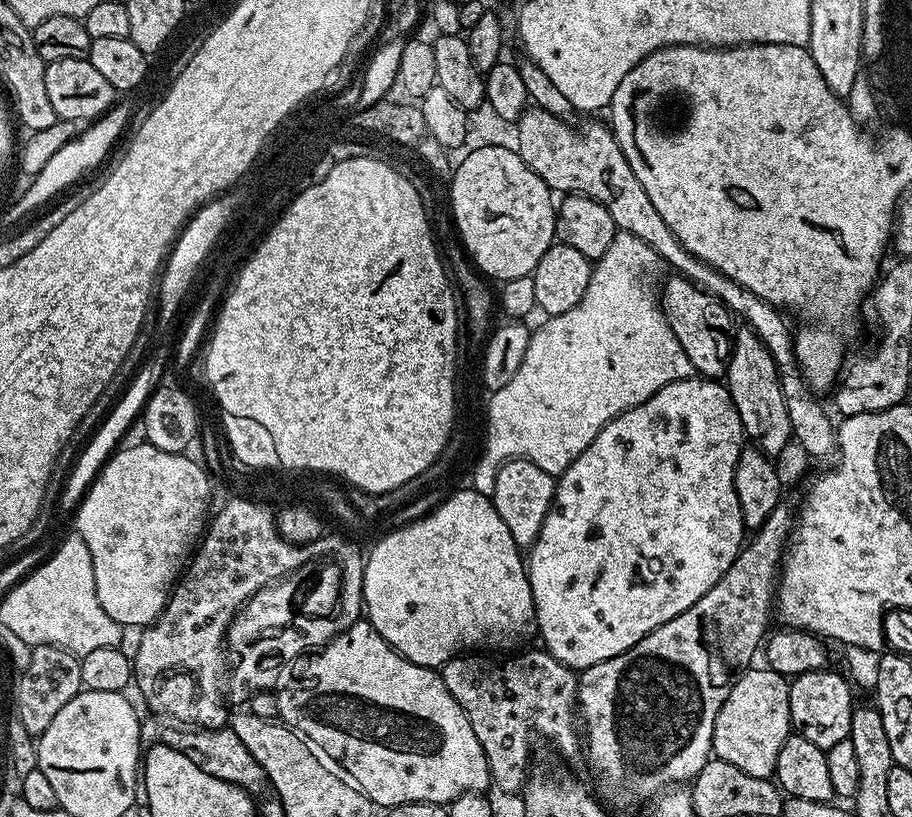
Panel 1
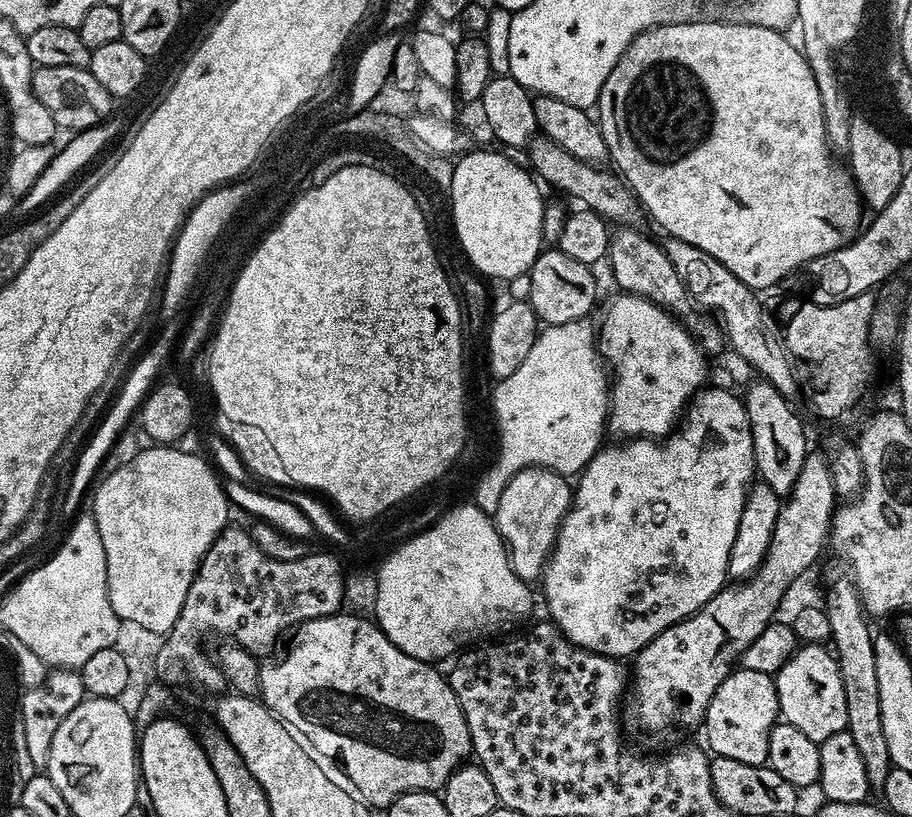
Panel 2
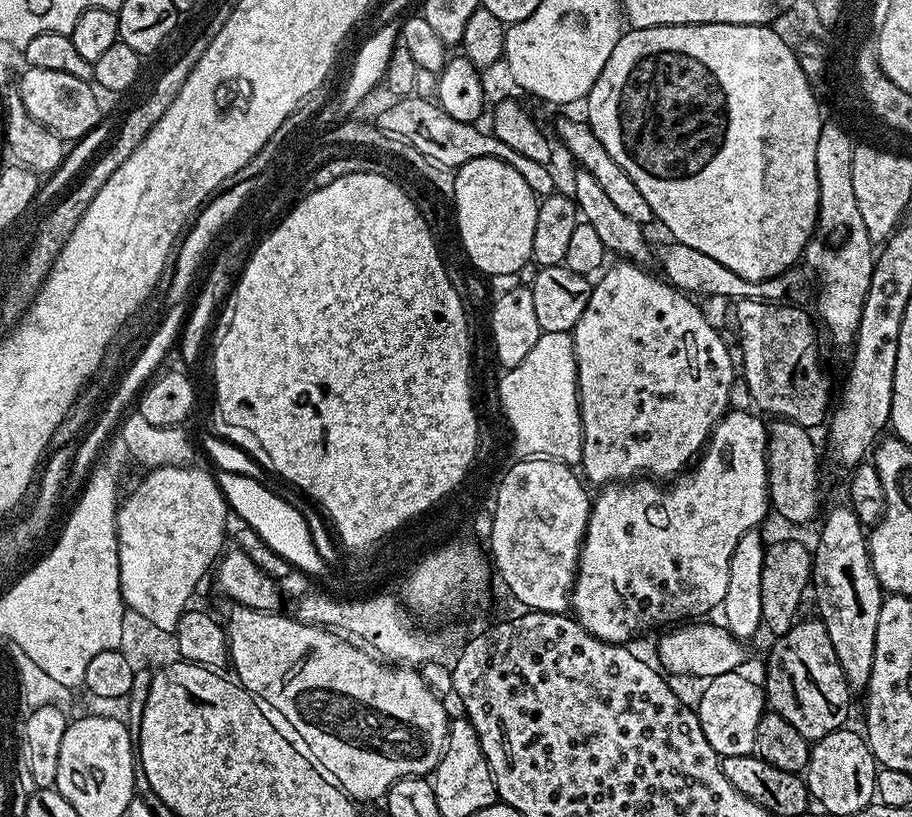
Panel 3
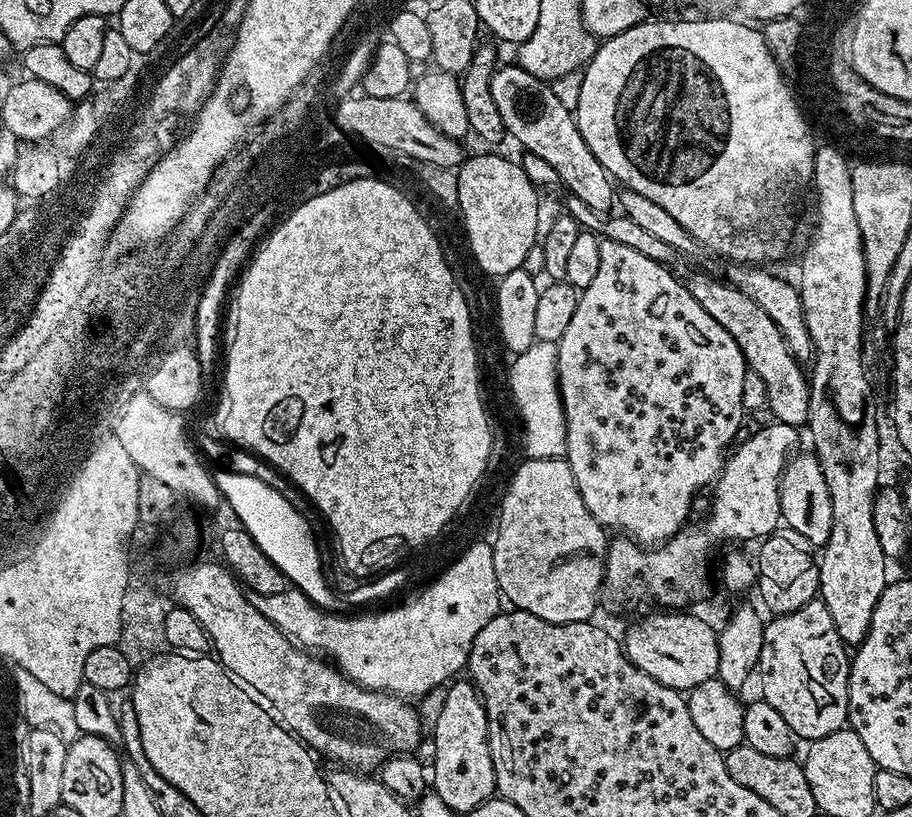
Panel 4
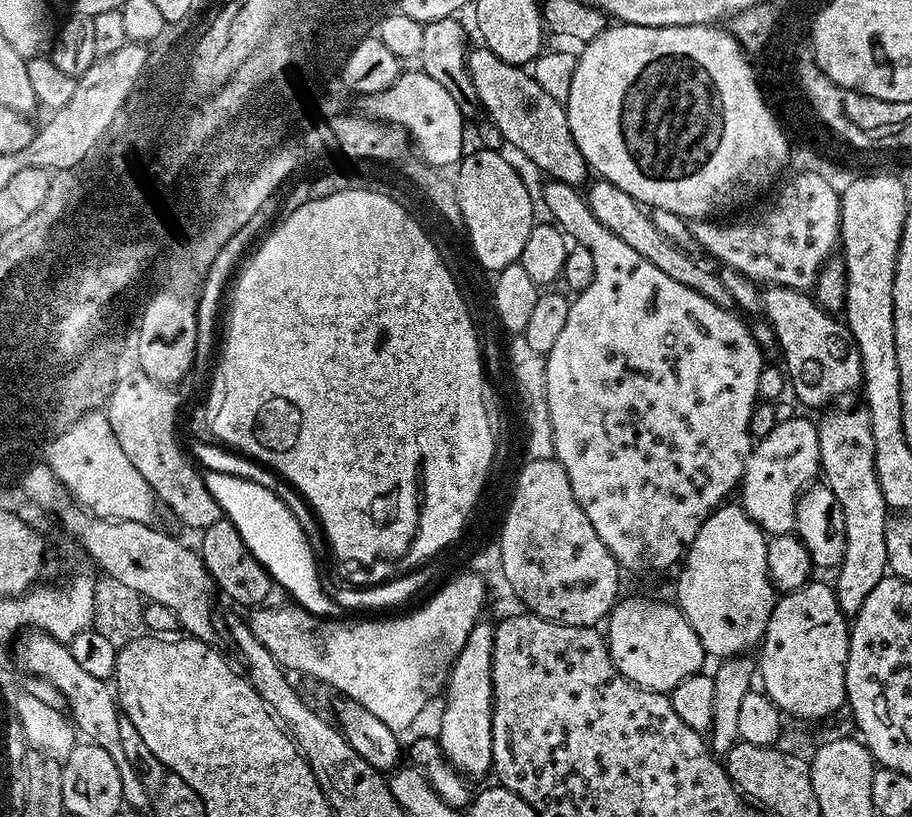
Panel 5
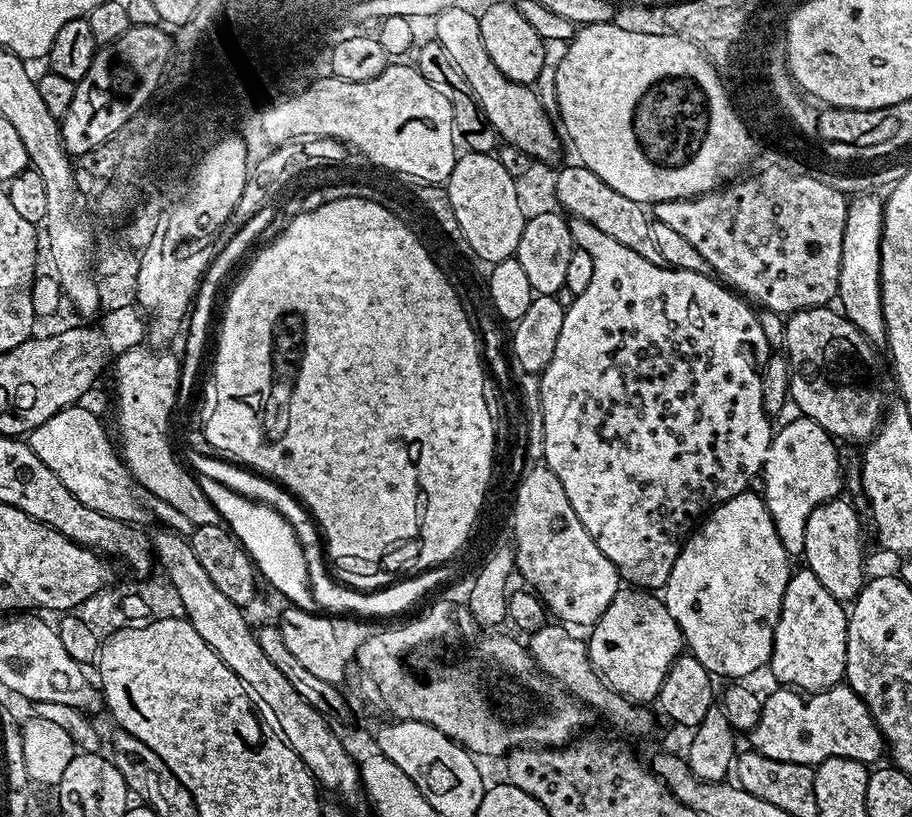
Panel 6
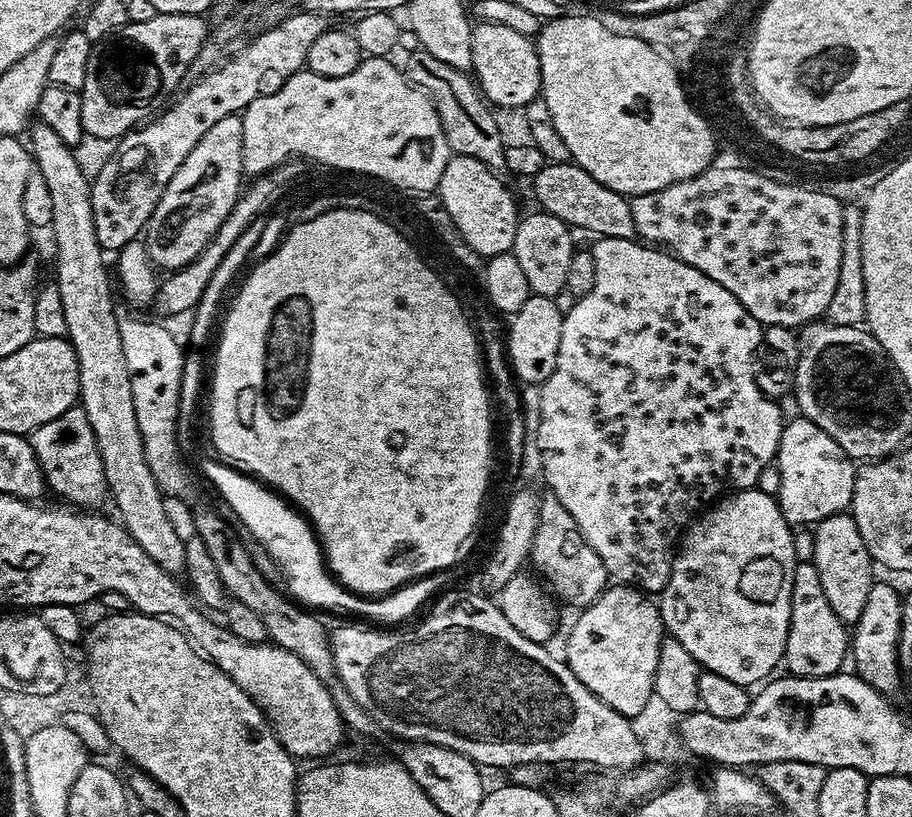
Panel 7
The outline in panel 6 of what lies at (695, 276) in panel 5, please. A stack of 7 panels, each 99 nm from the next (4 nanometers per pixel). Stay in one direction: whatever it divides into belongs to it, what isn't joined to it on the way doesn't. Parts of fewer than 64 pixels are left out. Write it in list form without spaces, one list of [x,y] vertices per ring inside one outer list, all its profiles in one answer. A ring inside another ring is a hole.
[[[561,167],[557,171],[557,205],[569,217],[590,222],[590,226],[598,226],[598,230],[603,230],[610,234],[610,238],[622,242],[622,246],[630,246],[630,250],[634,250],[634,254],[642,254],[646,262],[664,264],[664,252],[656,241],[657,229],[649,213],[648,216],[644,213],[647,212],[645,205],[634,202],[634,198],[626,198],[626,194],[618,194],[618,190],[606,186],[606,182],[602,182],[602,178],[598,178],[598,174],[594,174],[589,168],[575,167]]]

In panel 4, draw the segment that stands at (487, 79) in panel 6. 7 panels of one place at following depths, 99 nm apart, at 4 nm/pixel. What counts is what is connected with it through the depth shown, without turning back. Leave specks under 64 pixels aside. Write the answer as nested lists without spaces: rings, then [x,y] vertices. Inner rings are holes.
[[[511,66],[512,68],[497,67],[489,83],[490,94],[493,95],[494,103],[498,106],[498,111],[502,114],[502,122],[505,123],[505,130],[522,142],[525,153],[542,158],[542,162],[549,164],[558,174],[560,184],[568,187],[567,191],[573,196],[582,198],[592,211],[611,213],[614,208],[614,201],[617,199],[617,189],[608,175],[608,171],[601,166],[598,158],[586,146],[582,134],[576,125],[574,112],[561,105],[561,101],[554,94],[551,83],[546,80],[539,80],[534,74],[530,74],[525,68]]]

